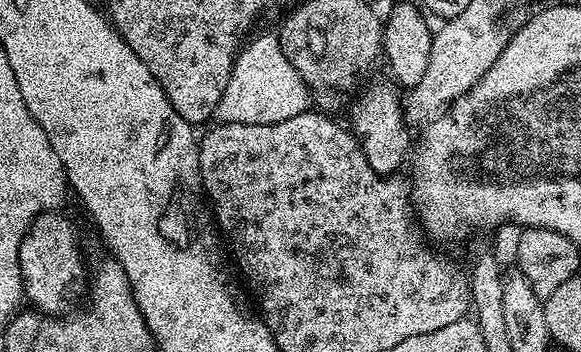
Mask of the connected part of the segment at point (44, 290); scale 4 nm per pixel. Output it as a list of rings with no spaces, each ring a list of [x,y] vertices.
[[[48,211],[35,216],[19,248],[19,266],[23,276],[23,291],[26,300],[28,302],[31,300],[35,304],[32,306],[40,313],[62,314],[66,310],[63,308],[66,307],[67,300],[71,297],[71,288],[74,287],[75,281],[83,277],[83,253],[79,250],[79,233],[63,211]]]

